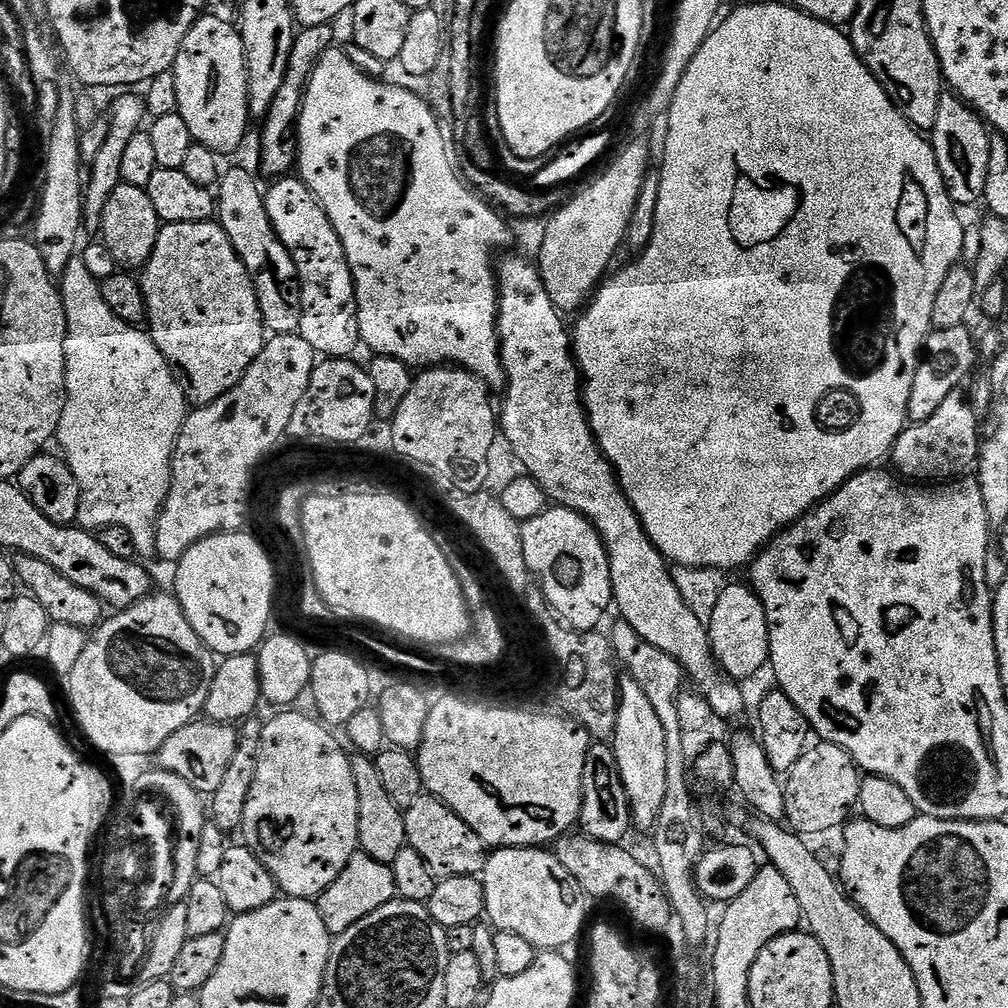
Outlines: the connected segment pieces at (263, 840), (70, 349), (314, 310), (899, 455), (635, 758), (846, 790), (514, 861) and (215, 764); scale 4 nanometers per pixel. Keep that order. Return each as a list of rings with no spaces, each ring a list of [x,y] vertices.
[[[296,710],[277,711],[277,716],[264,724],[258,770],[254,774],[254,786],[250,786],[250,798],[246,798],[243,843],[270,870],[277,889],[285,897],[315,901],[346,870],[346,862],[350,862],[360,847],[358,786],[354,786],[352,761],[349,753],[344,753],[345,745],[340,745],[319,719],[311,720],[292,711]]]
[[[74,258],[70,266],[66,266],[58,287],[66,310],[68,397],[54,440],[57,445],[60,443],[59,451],[80,483],[79,527],[89,530],[125,527],[134,538],[137,553],[141,557],[155,557],[156,524],[160,521],[160,507],[166,502],[170,490],[172,455],[190,411],[184,387],[151,335],[143,327],[122,322],[122,318],[106,306],[100,281],[86,270],[83,258]]]
[[[295,175],[277,179],[272,189],[267,189],[264,201],[266,214],[294,258],[294,266],[300,279],[302,298],[302,322],[299,335],[314,346],[317,354],[324,358],[348,358],[352,351],[361,347],[360,327],[356,317],[356,283],[346,258],[346,250],[326,214],[308,185]]]
[[[963,387],[956,388],[926,422],[905,427],[903,434],[896,439],[896,444],[890,453],[890,460],[893,460],[899,470],[897,473],[901,477],[914,482],[944,482],[963,475],[964,470],[969,471],[975,465],[976,460],[979,459],[982,432],[980,436],[978,418],[968,404],[964,391]]]
[[[627,674],[620,678],[620,701],[610,743],[614,758],[618,758],[622,786],[626,787],[633,827],[649,833],[656,827],[666,795],[666,732],[645,691]]]
[[[816,742],[816,745],[813,743],[806,747],[783,781],[786,798],[784,820],[787,827],[797,836],[805,838],[820,836],[835,828],[843,829],[857,811],[861,779],[862,772],[857,768],[855,758],[842,746]]]
[[[540,846],[495,849],[489,855],[482,879],[487,923],[496,932],[519,934],[538,950],[567,949],[567,944],[574,943],[580,931],[582,936],[589,923],[590,897],[578,886],[578,878],[558,862],[555,851]]]
[[[197,718],[192,723],[182,726],[178,734],[170,734],[158,753],[159,767],[170,770],[170,774],[178,774],[178,778],[186,778],[194,790],[211,794],[218,790],[226,769],[234,759],[234,750],[238,743],[238,732],[231,724],[219,724],[217,720]]]

